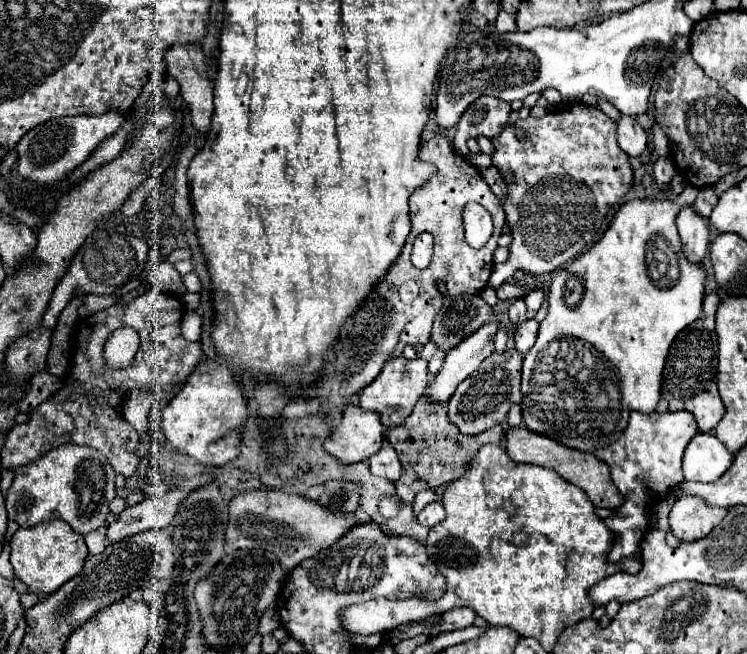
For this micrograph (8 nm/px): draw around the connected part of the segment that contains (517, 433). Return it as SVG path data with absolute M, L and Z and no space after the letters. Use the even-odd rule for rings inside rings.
M509 428L509 432L507 432L507 454L519 464L535 464L535 466L555 470L567 482L583 488L587 492L589 500L597 508L603 508L603 494L619 494L619 490L615 488L615 484L611 480L609 466L605 462L601 462L597 456L583 454L577 450L567 450L567 446L559 446L559 442L553 442L551 438L547 440L539 434L531 434L527 428Z

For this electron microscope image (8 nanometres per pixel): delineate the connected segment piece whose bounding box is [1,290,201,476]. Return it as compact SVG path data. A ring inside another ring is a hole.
M151 290L143 296L137 296L125 306L115 304L85 318L77 334L77 354L73 358L71 380L65 384L61 392L55 394L55 398L31 410L29 422L17 424L7 434L5 446L1 448L1 466L17 468L27 462L33 462L43 454L47 454L49 450L57 448L59 440L63 440L79 446L97 448L107 456L115 472L123 476L133 476L139 466L139 458L135 454L135 448L139 444L139 432L121 416L119 404L125 396L125 390L129 388L152 390L155 394L163 396L169 393L169 398L172 398L179 390L179 386L185 382L185 378L195 370L195 366L201 360L201 344L187 342L181 336L179 328L181 316L183 304L177 296L161 290ZM123 326L131 326L133 330L139 332L141 346L131 366L111 370L105 364L103 338L109 338L113 330Z

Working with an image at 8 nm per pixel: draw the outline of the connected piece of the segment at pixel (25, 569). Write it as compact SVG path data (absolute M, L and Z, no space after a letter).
M49 520L33 528L19 528L11 538L11 564L15 576L27 584L35 594L51 594L67 580L77 576L87 558L87 546L83 536L79 536L63 520Z

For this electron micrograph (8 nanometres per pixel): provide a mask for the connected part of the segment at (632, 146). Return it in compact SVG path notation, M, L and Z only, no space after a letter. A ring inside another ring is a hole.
M621 116L621 120L617 122L617 142L621 146L621 150L629 156L641 156L647 144L647 134L645 130L637 124L635 118L631 116Z

